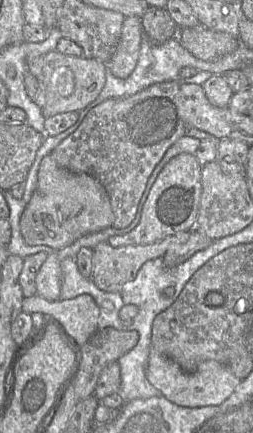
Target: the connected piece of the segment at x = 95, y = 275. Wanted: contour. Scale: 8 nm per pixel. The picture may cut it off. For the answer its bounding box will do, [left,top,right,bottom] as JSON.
[91,231,189,293]

